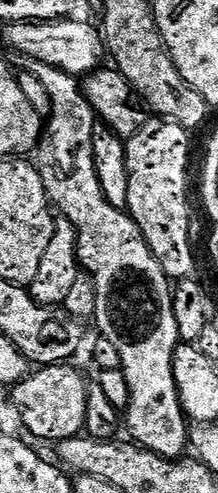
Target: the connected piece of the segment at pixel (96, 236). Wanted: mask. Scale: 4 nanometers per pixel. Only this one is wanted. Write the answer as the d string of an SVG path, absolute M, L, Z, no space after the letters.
M30 56L20 57L21 72L35 74L43 82L47 94L51 97L51 114L44 121L40 141L35 149L37 172L43 178L45 193L49 195L50 205L64 219L72 222L77 231L77 259L84 271L95 282L95 314L93 320L99 331L100 339L112 342L119 350L121 371L127 378L129 407L124 409L123 424L129 428L128 439L140 448L151 450L168 460L176 460L186 451L189 443L190 425L185 411L181 408L181 399L175 386L173 373L173 355L179 343L173 309L173 289L171 281L159 266L155 254L147 246L139 226L133 221L128 211L111 206L103 198L103 186L99 186L99 174L95 174L95 150L91 150L91 134L99 117L93 111L82 81L67 74L47 62L41 62Z

